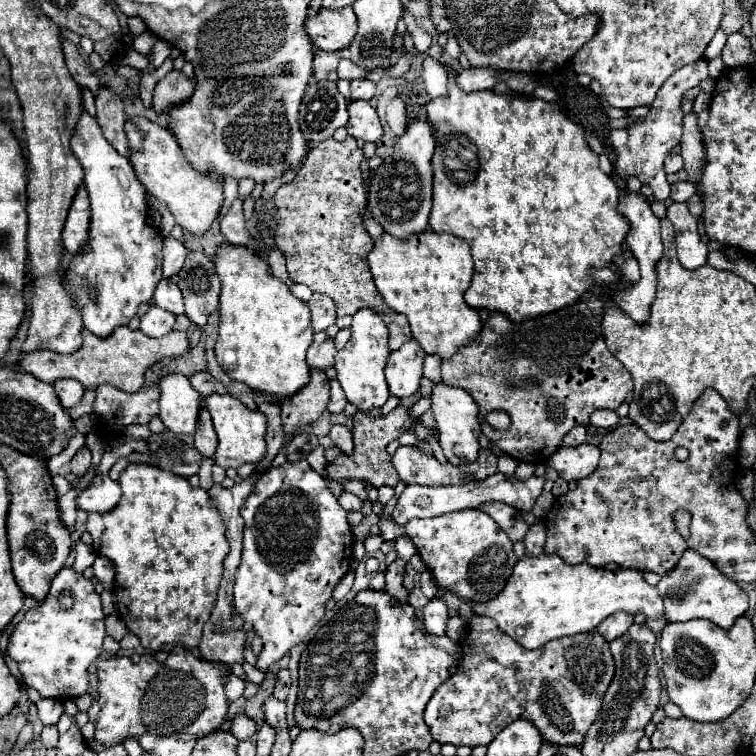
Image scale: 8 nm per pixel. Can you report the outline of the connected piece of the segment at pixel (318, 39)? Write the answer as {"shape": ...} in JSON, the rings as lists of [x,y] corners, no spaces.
{"shape":[[[351,6],[339,10],[321,8],[317,14],[305,20],[305,30],[311,36],[313,44],[327,52],[347,48],[355,36],[355,26],[357,22]]]}

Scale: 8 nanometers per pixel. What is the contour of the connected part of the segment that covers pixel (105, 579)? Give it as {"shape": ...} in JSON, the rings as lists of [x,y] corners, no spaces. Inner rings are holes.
{"shape":[[[97,556],[95,564],[93,564],[93,570],[95,570],[95,578],[103,584],[103,588],[105,588],[105,590],[111,590],[111,588],[113,588],[113,582],[115,582],[113,562],[111,562],[109,558]]]}

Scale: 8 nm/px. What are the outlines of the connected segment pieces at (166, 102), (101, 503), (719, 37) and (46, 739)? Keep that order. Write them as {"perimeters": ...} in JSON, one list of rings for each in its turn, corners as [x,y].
{"perimeters":[[[[171,70],[165,78],[161,78],[155,86],[153,94],[153,110],[157,114],[169,110],[175,102],[183,102],[183,98],[189,98],[193,94],[195,82],[187,78],[181,70]]],[[[95,476],[93,482],[77,490],[77,506],[85,512],[109,512],[121,498],[119,482],[109,476]]],[[[719,28],[711,42],[708,44],[704,52],[704,59],[711,60],[721,55],[722,49],[725,46],[727,36],[724,31]]],[[[45,726],[39,740],[45,748],[55,748],[57,746],[57,728],[55,726]]]]}

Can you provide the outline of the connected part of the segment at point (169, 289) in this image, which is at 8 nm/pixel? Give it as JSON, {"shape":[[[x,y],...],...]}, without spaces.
{"shape":[[[163,278],[153,294],[153,304],[159,308],[165,308],[173,314],[183,314],[183,298],[181,298],[181,290],[177,288],[177,284],[173,284],[169,278]]]}

